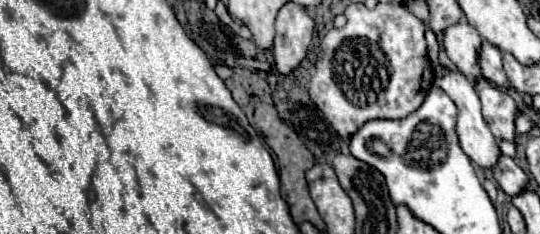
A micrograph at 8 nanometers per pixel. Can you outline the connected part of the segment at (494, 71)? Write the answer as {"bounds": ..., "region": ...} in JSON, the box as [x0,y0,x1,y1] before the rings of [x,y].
{"bounds":[480,41,508,87],"region":[[[488,41],[482,43],[480,69],[482,69],[482,75],[490,83],[494,83],[498,87],[508,87],[508,79],[506,79],[504,69],[502,69],[502,51],[496,45],[488,43]]]}

